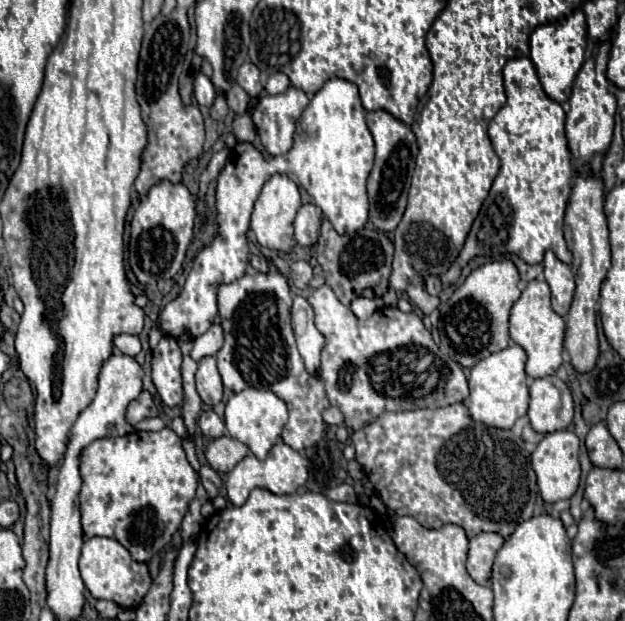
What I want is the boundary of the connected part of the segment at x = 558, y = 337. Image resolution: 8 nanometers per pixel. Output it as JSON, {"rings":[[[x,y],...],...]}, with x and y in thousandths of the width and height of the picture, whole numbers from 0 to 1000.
{"rings":[[[867,451],[845,454],[842,467],[816,499],[816,544],[835,557],[845,570],[842,602],[848,609],[883,605],[899,586],[899,548],[902,548],[902,515],[880,493],[880,461]]]}

